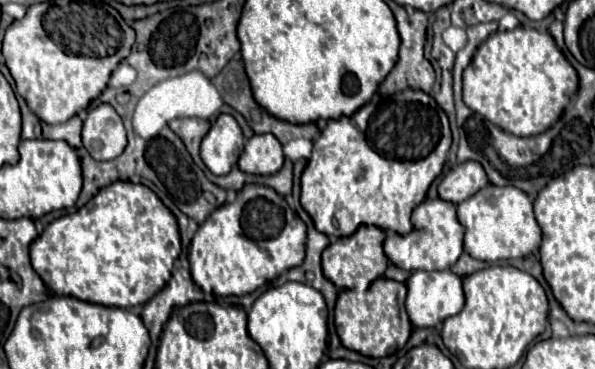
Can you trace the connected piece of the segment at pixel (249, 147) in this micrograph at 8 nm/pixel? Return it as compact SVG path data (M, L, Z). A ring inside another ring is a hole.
M254 135L248 139L238 161L238 167L250 175L274 175L282 165L282 145L274 135Z

